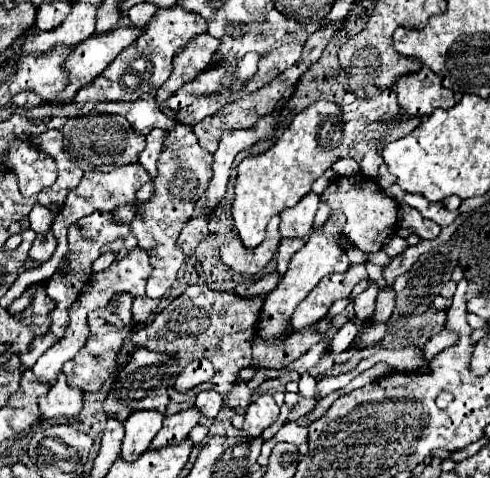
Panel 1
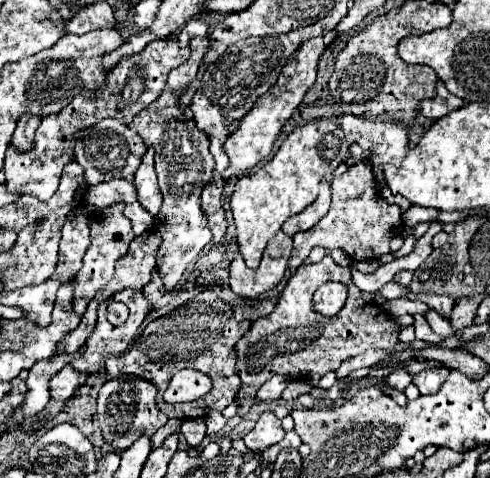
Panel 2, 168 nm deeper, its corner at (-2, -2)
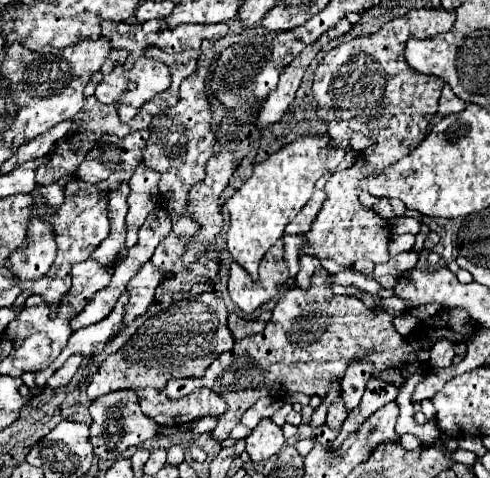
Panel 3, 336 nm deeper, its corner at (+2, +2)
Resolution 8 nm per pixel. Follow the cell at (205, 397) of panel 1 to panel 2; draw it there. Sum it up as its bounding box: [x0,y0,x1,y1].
[182,418,206,448]

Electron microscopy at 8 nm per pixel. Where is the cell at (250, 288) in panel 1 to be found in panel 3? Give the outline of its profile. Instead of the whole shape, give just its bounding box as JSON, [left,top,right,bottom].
[228,312,264,342]

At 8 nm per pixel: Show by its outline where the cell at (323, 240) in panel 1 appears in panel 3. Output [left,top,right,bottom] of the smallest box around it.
[196,268,402,442]

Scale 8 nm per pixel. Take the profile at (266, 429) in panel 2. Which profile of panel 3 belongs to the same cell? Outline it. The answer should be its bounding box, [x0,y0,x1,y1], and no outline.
[246,420,284,462]

